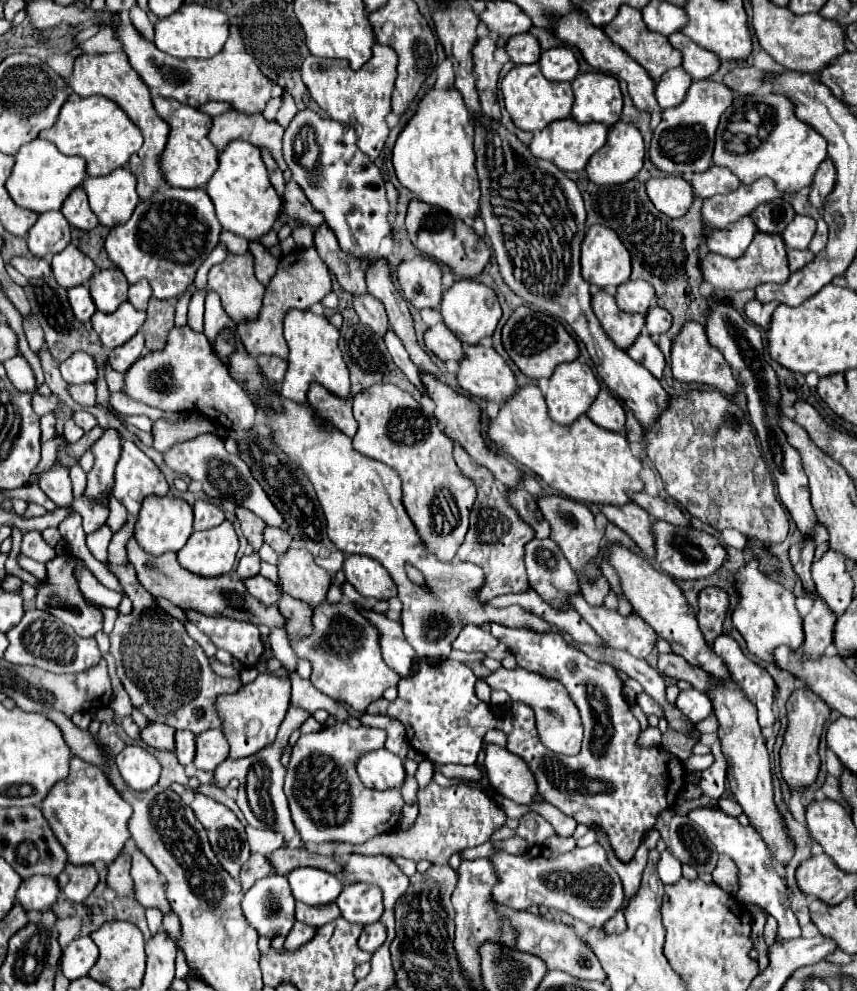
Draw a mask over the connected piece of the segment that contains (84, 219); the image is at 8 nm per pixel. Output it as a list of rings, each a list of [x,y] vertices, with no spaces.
[[[77,187],[63,203],[61,207],[61,213],[65,215],[65,219],[77,227],[77,229],[83,229],[83,231],[91,231],[99,225],[95,213],[91,211],[89,207],[89,201],[87,201],[87,195],[81,187]]]

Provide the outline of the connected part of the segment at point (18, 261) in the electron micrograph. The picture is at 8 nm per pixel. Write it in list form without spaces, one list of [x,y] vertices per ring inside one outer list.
[[[13,257],[11,265],[25,275],[27,279],[33,277],[49,277],[51,275],[51,261],[49,259],[37,259],[37,257]]]

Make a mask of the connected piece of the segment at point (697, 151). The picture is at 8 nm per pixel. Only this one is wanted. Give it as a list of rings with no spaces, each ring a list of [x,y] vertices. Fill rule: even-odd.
[[[703,79],[693,83],[687,89],[687,95],[681,105],[663,111],[663,119],[653,131],[649,143],[649,159],[651,163],[667,173],[667,175],[683,175],[683,173],[699,173],[711,167],[711,147],[715,139],[715,127],[723,111],[731,105],[733,91],[717,81]]]

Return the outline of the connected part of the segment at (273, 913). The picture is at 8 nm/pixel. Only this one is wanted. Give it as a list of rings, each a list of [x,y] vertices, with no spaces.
[[[269,875],[257,881],[243,897],[247,921],[259,935],[287,935],[295,923],[295,897],[283,875]]]

